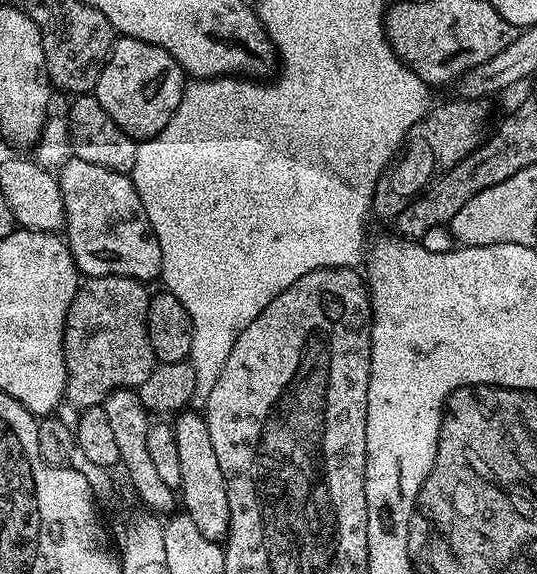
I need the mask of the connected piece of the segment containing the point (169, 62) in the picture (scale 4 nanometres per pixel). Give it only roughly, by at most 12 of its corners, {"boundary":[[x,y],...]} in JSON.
{"boundary":[[118,37],[92,93],[124,133],[154,138],[187,82],[163,47]]}

